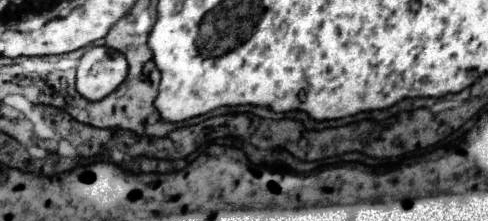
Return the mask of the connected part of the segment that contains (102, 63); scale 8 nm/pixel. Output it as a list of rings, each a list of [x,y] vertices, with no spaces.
[[[92,47],[78,63],[76,91],[86,101],[102,101],[108,97],[128,73],[128,63],[122,53],[108,47]]]

